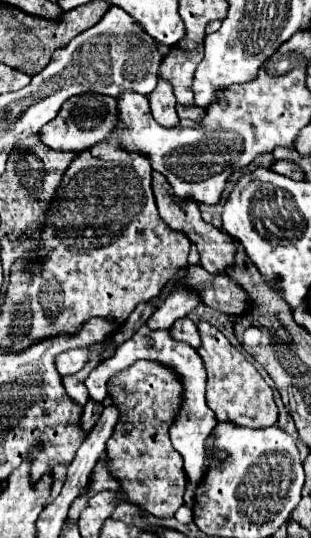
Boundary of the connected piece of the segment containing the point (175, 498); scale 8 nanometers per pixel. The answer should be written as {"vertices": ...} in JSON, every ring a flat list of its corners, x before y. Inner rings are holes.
{"vertices":[[141,360,111,376,107,388,113,396,113,404,119,404,123,414,107,442,109,470,121,480,127,498,133,504,141,504,147,514,155,518,175,516,177,508,183,506,187,484,183,456,173,448,169,438,169,428,175,422,185,394,179,376,159,362]]}

